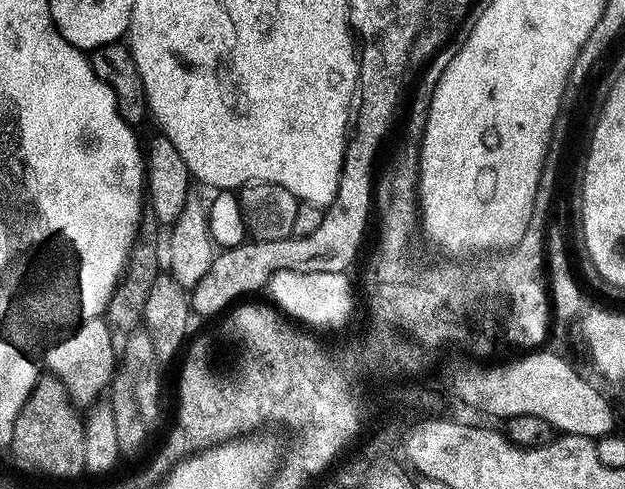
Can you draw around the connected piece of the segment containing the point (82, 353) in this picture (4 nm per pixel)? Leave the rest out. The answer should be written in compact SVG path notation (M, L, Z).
M107 320L85 321L69 337L56 341L48 349L48 365L51 372L66 387L77 403L96 403L104 397L108 384L113 384L116 373L116 345L112 342L114 329Z

